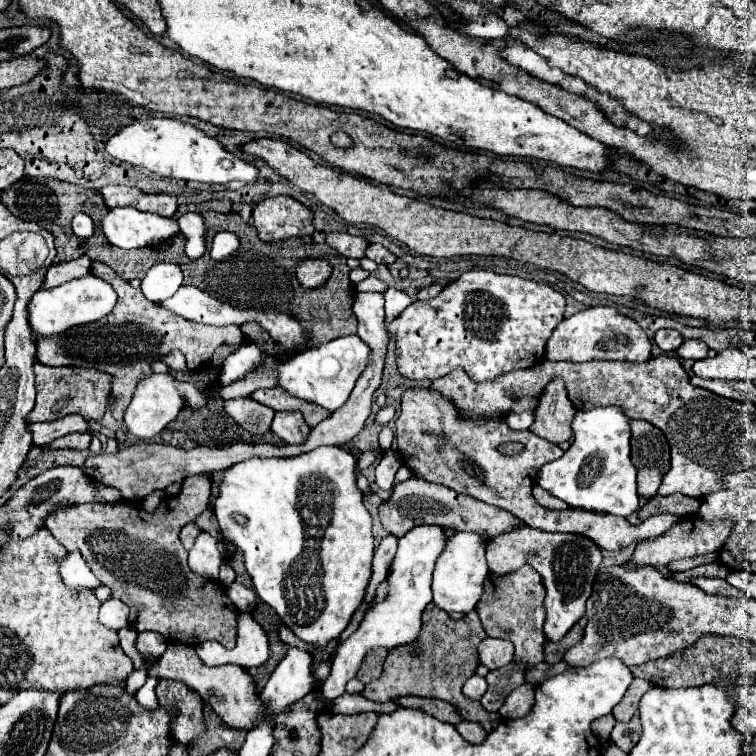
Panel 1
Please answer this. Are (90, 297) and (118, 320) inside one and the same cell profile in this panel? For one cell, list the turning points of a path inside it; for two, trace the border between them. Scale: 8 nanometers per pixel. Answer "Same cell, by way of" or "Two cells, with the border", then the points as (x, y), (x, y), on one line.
Two cells, with the border (69, 331), (73, 327), (87, 325), (87, 323), (107, 318), (107, 315), (114, 311), (116, 298), (118, 298), (117, 292), (111, 284), (92, 274)

